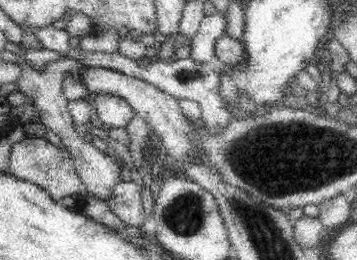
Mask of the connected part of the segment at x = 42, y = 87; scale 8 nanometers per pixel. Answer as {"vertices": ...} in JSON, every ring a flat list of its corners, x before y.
{"vertices":[[70,57,64,58,49,65,44,73,40,73,40,70,30,69,21,59,17,60,17,64,23,69,22,75,16,82,18,91,34,103,34,111,36,111,38,121,60,139,63,149,71,156,73,165,76,167,78,176,84,185,84,192,93,194,100,200,108,200,107,196,110,189,116,182,120,182,121,178,118,177,118,174,122,173,110,157,97,150,92,143,85,141,83,134,77,130,78,125,71,118,68,107,69,101,63,94,64,74,75,69,84,69,86,67,84,61]]}

